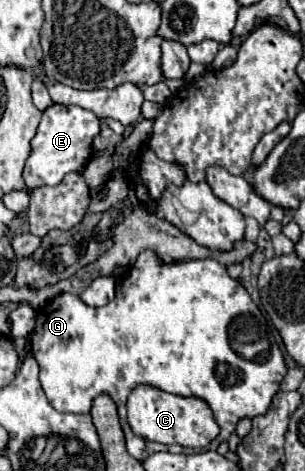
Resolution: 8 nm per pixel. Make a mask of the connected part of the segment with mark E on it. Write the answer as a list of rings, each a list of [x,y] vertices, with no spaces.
[[[51,105],[45,109],[37,133],[31,139],[31,155],[23,169],[23,179],[29,191],[41,185],[57,185],[67,173],[81,171],[91,157],[95,135],[99,135],[99,119],[95,113],[77,105]]]

